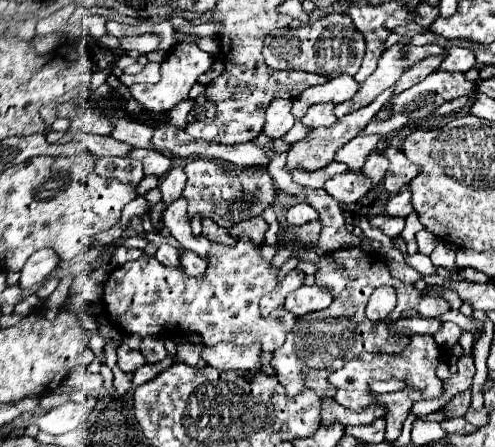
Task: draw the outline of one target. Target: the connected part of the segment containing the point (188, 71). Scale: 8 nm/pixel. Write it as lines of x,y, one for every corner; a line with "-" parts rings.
176,43
170,51
170,55
166,57
166,61
162,63
162,79
154,85
150,83
136,83
130,87
132,97
140,103
146,105
150,111
154,113
168,113
170,109
174,109
182,99
188,97
192,85
198,81
198,77
208,71
208,67
212,65
212,55
208,55
206,51
198,49
198,45
188,45
188,43

